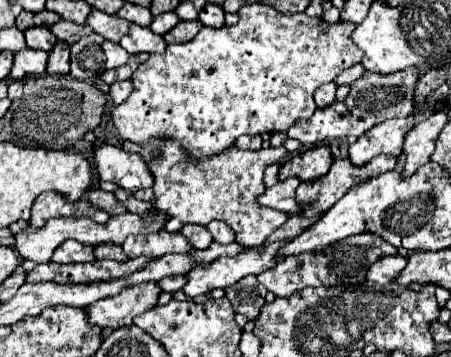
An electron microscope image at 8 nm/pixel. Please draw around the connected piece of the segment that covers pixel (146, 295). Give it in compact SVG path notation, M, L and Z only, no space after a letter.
M142 282L140 286L130 286L114 298L104 298L90 304L86 308L88 322L100 326L102 330L130 326L136 314L142 314L144 310L150 310L158 304L160 294L162 288L158 286L158 282Z

